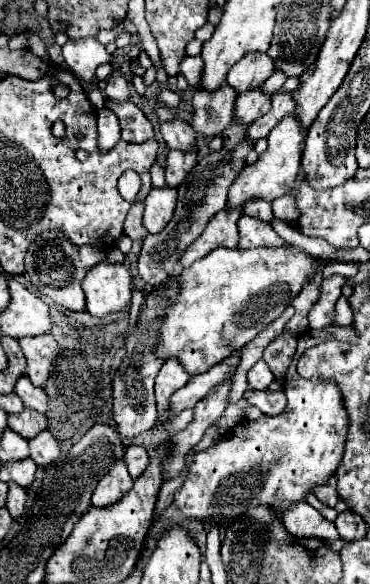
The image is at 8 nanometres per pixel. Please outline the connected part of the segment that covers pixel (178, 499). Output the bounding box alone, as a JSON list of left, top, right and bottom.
[175,359,349,528]

